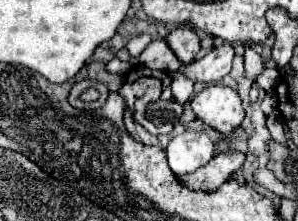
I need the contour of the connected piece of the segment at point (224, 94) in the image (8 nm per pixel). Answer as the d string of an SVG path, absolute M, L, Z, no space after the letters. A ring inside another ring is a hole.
M213 84L201 90L191 100L191 108L199 120L221 134L233 132L245 116L239 94L223 84Z

